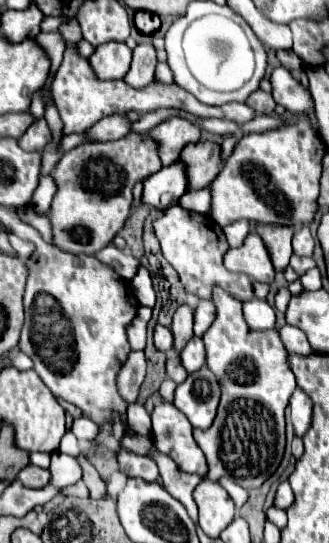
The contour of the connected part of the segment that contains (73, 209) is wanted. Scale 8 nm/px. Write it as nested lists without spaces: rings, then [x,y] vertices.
[[[130,132],[116,142],[84,142],[66,152],[52,172],[58,186],[48,212],[52,244],[70,254],[96,254],[108,246],[128,218],[134,184],[160,168],[158,142],[148,132]]]

